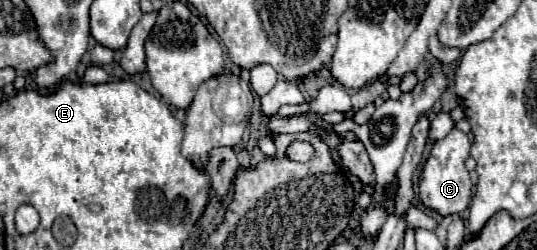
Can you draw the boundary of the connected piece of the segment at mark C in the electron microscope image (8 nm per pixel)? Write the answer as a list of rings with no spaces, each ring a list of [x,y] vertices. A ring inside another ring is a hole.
[[[453,128],[445,138],[433,142],[431,152],[423,164],[421,176],[419,176],[419,200],[425,204],[425,208],[439,212],[441,216],[461,214],[467,210],[471,198],[473,198],[473,184],[469,178],[469,172],[465,168],[465,160],[469,158],[471,142],[465,132]]]

